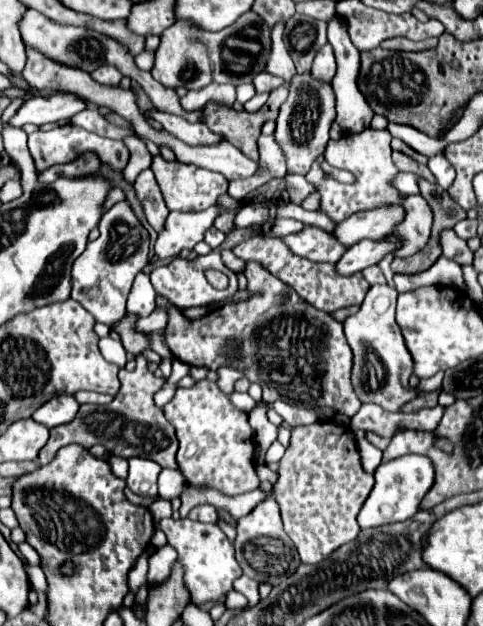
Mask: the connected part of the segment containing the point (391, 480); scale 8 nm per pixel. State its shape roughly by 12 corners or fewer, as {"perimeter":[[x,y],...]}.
{"perimeter":[[407,454],[375,470],[361,530],[409,520],[435,480]]}

